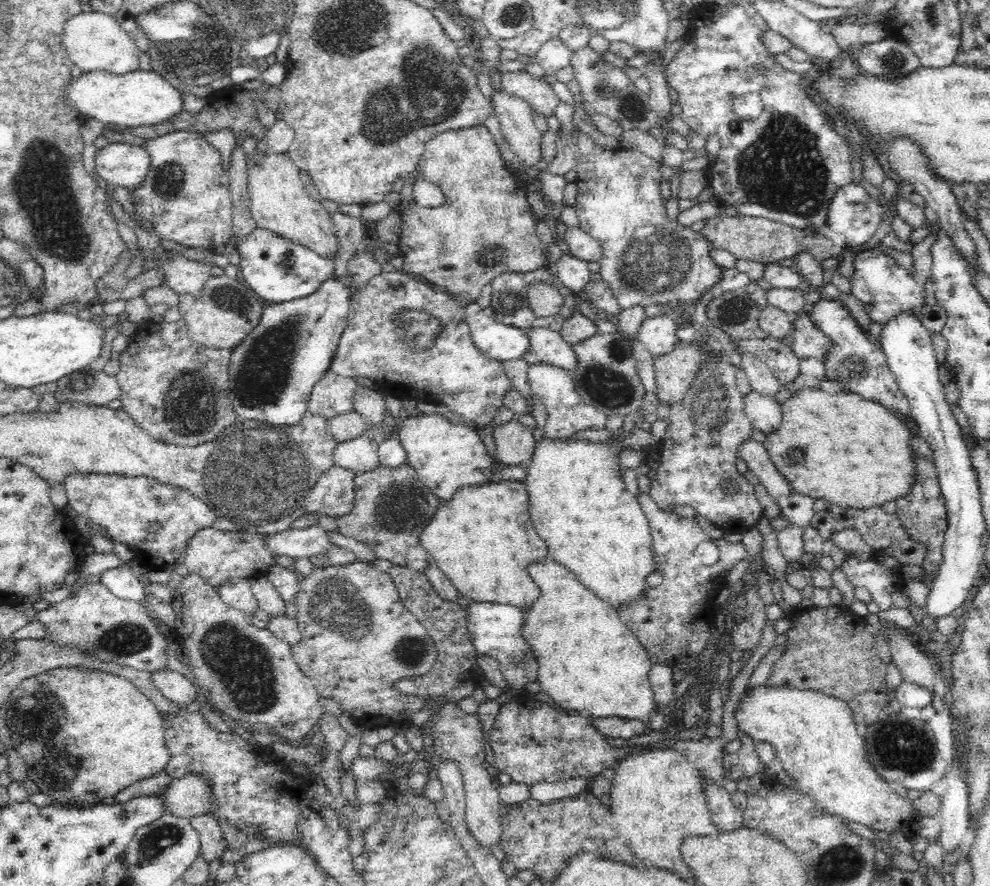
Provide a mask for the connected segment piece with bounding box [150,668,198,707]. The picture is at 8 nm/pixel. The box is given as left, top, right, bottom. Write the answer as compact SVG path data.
M166 668L159 672L150 672L150 679L154 681L154 685L160 689L160 692L173 703L185 707L197 700L198 692L193 683L177 671Z

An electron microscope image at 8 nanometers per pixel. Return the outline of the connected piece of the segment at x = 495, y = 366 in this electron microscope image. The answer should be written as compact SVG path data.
M400 270L395 272L382 271L378 276L374 276L374 278L368 282L367 288L361 290L361 294L354 299L354 308L355 316L352 318L352 321L350 321L349 326L342 332L340 342L337 344L338 348L330 366L332 372L343 377L354 378L355 376L360 376L370 378L373 380L378 390L384 392L386 395L396 396L401 400L414 398L416 401L448 406L452 412L460 414L462 418L465 418L466 421L474 426L485 425L489 428L493 424L496 412L503 406L502 400L504 399L504 394L512 389L512 383L505 373L504 365L499 361L492 360L482 355L480 350L474 345L469 325L467 324L465 307L462 307L456 298L448 295L444 290L432 290L430 286L420 284L420 282L414 280L414 278L400 274Z

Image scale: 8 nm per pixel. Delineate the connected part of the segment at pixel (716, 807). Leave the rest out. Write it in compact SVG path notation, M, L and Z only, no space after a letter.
M701 774L701 780L703 780L703 788L705 789L705 802L707 803L708 810L716 827L722 832L735 832L743 826L743 812L734 807L731 802L731 795L725 790L720 788L716 783L704 779Z

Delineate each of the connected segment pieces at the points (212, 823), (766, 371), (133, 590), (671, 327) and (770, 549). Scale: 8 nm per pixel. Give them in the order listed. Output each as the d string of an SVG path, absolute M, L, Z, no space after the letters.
M210 815L194 816L190 820L191 826L199 833L201 857L208 862L221 859L228 847L218 820Z
M750 353L741 357L741 365L751 383L751 390L766 398L774 398L776 392L780 390L782 383L774 377L770 368Z
M124 563L124 567L106 570L100 581L114 596L140 604L147 592L142 588L139 579L131 572L129 565Z
M668 316L644 319L638 334L638 341L645 345L652 356L660 357L673 352L677 338L678 321Z
M763 516L755 526L763 536L761 557L765 560L769 572L780 583L786 582L788 562L777 543L777 532L771 527L771 520Z

